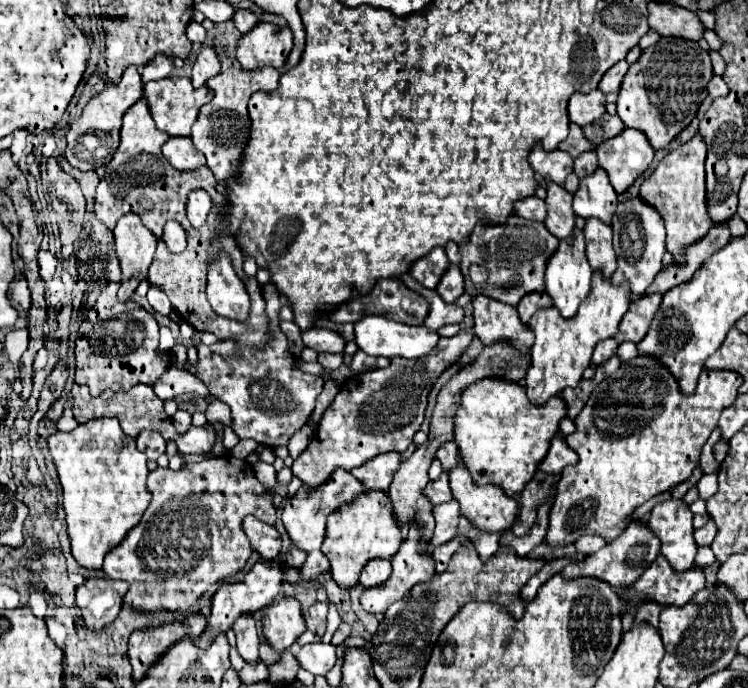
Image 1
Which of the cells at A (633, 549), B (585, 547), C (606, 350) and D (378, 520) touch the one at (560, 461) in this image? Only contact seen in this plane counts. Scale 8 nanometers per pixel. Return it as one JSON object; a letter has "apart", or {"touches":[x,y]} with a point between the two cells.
{"A":"apart","B":"apart","C":"apart","D":"apart"}

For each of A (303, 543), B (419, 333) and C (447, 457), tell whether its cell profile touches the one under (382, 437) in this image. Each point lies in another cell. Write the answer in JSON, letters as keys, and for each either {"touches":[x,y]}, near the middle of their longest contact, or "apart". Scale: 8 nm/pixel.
{"A":{"touches":[330,479]},"B":{"touches":[420,357]},"C":"apart"}

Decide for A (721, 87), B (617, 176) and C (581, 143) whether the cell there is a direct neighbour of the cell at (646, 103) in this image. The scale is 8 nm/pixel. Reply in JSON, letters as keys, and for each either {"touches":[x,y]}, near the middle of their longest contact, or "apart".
{"A":{"touches":[709,83]},"B":{"touches":[644,136]},"C":"apart"}

